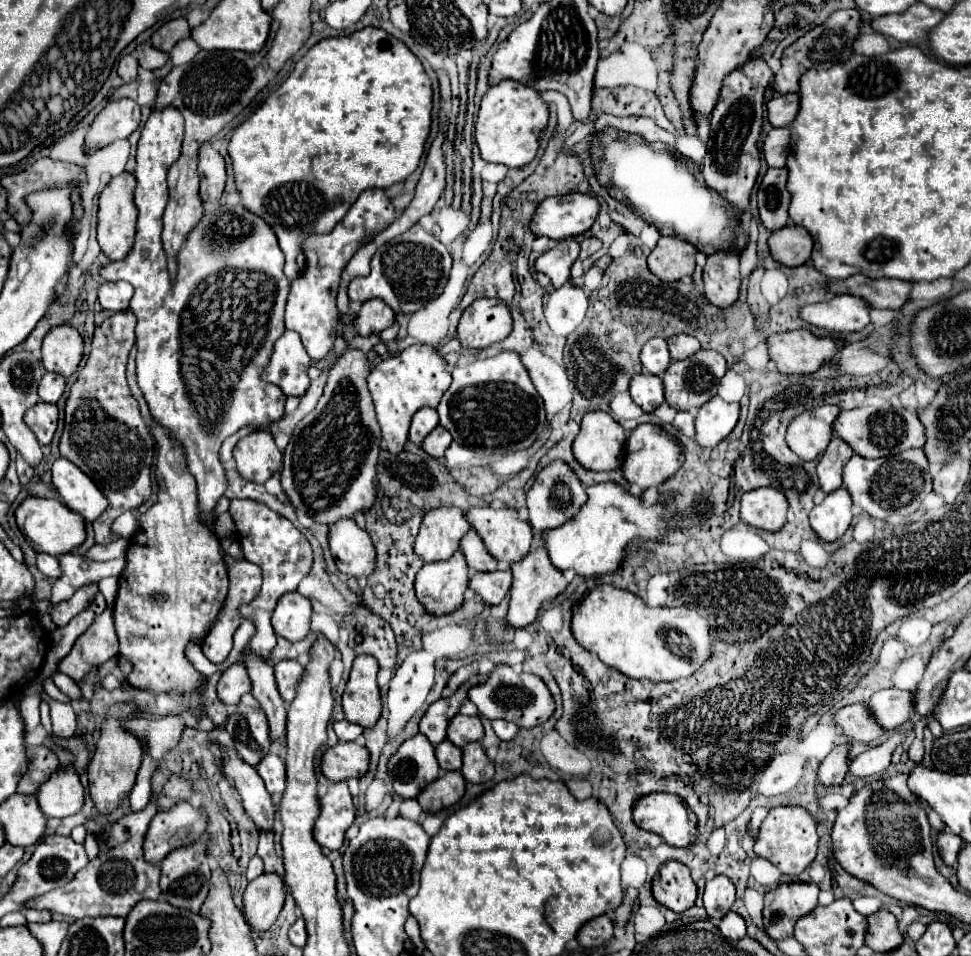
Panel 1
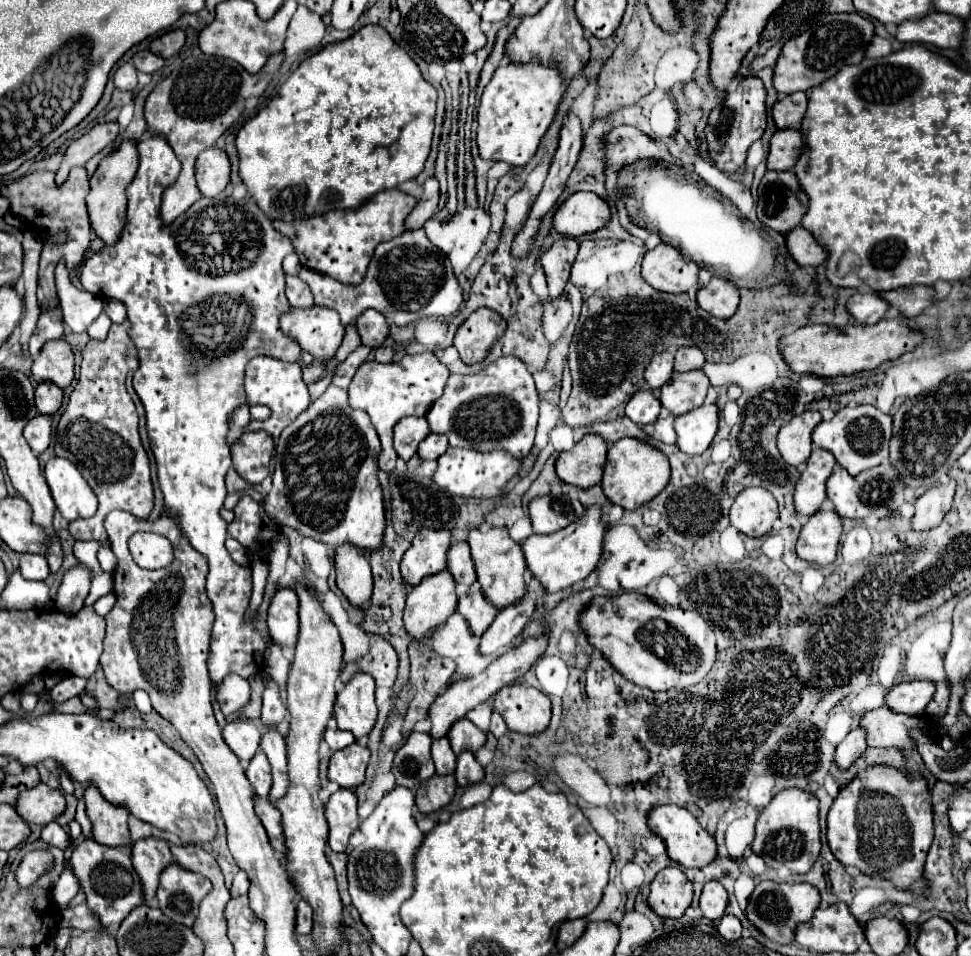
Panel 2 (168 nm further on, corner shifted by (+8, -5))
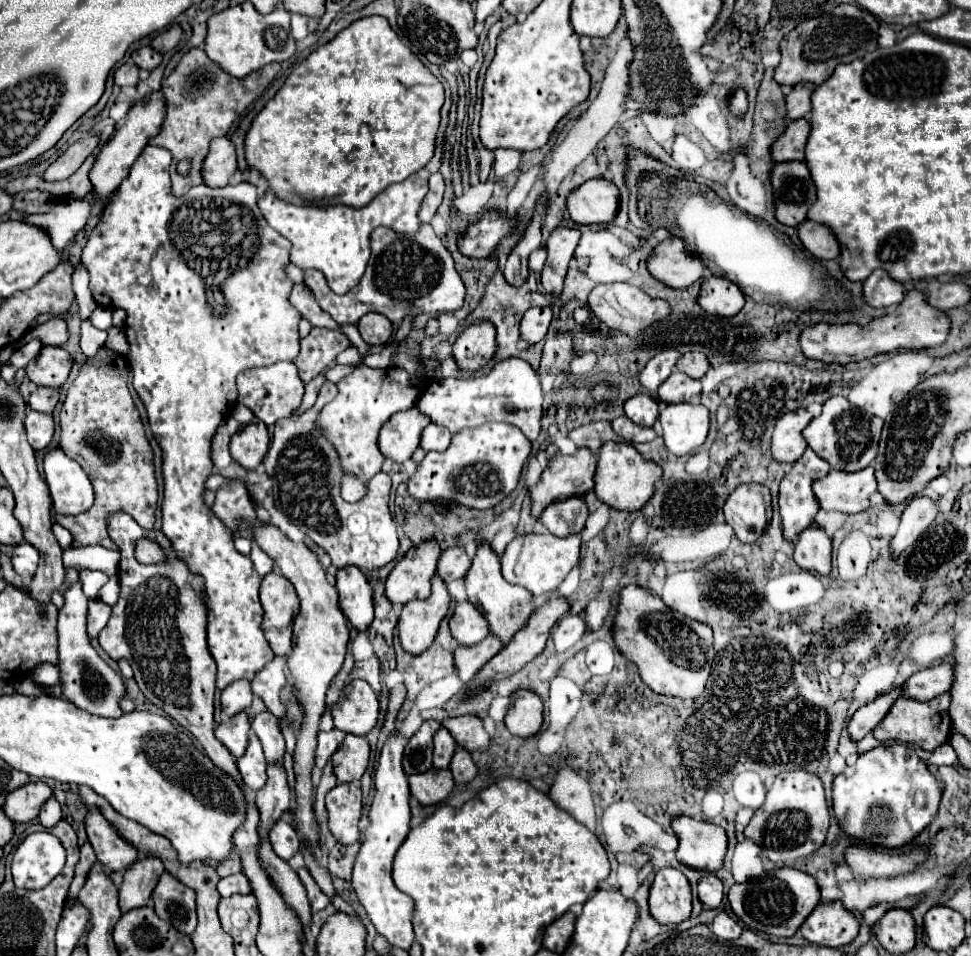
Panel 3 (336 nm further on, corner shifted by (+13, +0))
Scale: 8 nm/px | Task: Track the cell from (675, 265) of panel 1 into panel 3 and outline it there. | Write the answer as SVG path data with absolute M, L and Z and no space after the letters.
M671 237L661 241L653 249L651 257L647 259L647 269L657 281L665 283L667 287L683 289L693 285L701 277L703 263L699 257L687 253L681 239Z

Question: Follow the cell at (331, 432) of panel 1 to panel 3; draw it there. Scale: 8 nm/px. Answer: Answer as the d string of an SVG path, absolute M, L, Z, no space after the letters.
M326 381L311 409L275 423L273 445L267 453L265 469L273 481L275 507L283 511L283 515L287 515L287 519L307 537L323 547L337 569L357 565L363 573L369 573L387 565L397 555L399 539L387 509L392 482L387 473L381 472L367 483L367 493L361 501L347 503L341 499L339 485L343 469L339 469L339 455L335 453L335 447L327 443L323 433L315 429L315 417L319 417L320 410L337 393L337 385Z

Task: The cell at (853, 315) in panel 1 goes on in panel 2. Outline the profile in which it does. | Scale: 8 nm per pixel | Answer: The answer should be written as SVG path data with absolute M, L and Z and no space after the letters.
M858 292L850 298L848 310L860 324L876 324L888 314L890 304L878 292Z

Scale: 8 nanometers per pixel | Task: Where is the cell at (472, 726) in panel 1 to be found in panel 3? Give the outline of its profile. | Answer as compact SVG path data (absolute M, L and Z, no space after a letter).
M459 715L459 717L449 717L441 721L443 727L449 729L449 733L455 737L457 745L475 751L475 749L485 749L489 745L489 735L483 729L483 723L477 715Z

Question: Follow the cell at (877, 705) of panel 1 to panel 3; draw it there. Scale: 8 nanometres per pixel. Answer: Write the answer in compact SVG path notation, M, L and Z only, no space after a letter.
M941 663L937 667L929 667L911 675L903 685L903 695L915 701L931 701L933 697L947 693L951 687L953 669L949 663Z

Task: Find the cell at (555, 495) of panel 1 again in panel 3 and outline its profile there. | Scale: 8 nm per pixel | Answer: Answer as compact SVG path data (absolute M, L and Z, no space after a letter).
M567 497L547 505L539 517L539 521L557 537L567 537L571 533L579 533L585 527L589 511L581 497Z

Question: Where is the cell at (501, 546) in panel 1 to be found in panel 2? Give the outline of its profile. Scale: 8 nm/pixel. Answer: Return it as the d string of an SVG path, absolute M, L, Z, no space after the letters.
M478 528L470 530L468 544L472 548L472 558L476 564L476 578L480 584L482 594L486 596L488 602L496 606L496 610L504 610L506 606L512 606L524 598L526 582L524 582L524 572L526 572L526 562L524 554L520 550L520 544L516 544L506 528L490 528L488 532L480 532Z

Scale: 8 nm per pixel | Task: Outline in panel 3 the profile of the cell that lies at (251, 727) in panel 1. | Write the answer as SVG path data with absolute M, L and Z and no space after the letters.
M237 713L221 721L215 729L215 737L235 755L241 757L247 749L247 733L249 733L249 717L245 713Z

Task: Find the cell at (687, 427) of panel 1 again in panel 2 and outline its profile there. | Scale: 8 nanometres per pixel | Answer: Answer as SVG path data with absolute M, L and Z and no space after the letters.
M674 416L658 418L652 426L644 426L642 430L644 430L650 438L654 438L654 440L658 440L658 442L674 444L674 442L676 442L676 432L674 432L672 422L674 422Z

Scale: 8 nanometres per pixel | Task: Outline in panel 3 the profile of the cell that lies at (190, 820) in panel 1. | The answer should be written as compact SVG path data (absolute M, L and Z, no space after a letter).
M143 855L123 873L123 881L119 885L119 907L121 911L129 911L135 907L143 907L149 903L151 893L165 871L163 861L159 857Z

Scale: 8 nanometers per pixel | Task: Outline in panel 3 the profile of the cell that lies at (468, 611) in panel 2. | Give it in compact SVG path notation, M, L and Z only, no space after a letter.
M457 601L453 617L449 621L453 637L459 645L475 645L489 635L487 621L483 621L483 613L471 605L471 601Z

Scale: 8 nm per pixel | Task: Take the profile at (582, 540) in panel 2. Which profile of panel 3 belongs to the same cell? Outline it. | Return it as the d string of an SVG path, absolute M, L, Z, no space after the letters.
M531 533L515 537L505 553L501 555L503 577L511 583L517 583L529 589L533 595L557 589L567 573L579 563L581 559L581 533L573 533L567 537L549 537L549 533Z

